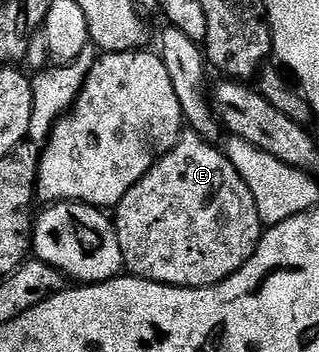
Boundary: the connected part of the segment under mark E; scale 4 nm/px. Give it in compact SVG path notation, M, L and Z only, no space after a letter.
M186 131L180 142L117 203L115 227L119 246L125 268L137 279L169 284L172 288L206 288L235 274L255 254L263 235L255 198L228 155L217 147L196 132Z

